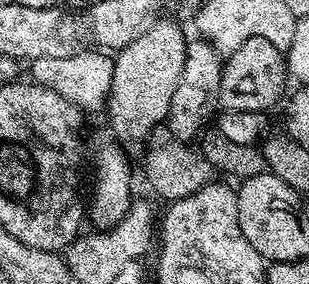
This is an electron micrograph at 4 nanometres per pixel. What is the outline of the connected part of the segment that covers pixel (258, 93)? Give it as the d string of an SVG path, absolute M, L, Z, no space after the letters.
M262 37L249 39L223 61L219 105L227 111L263 113L270 105L278 103L287 83L289 74L285 53Z

